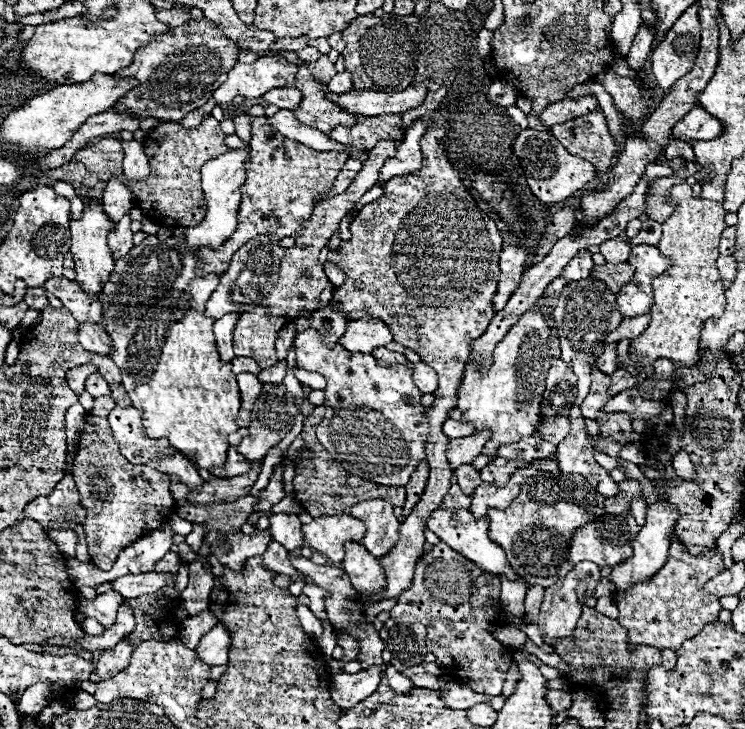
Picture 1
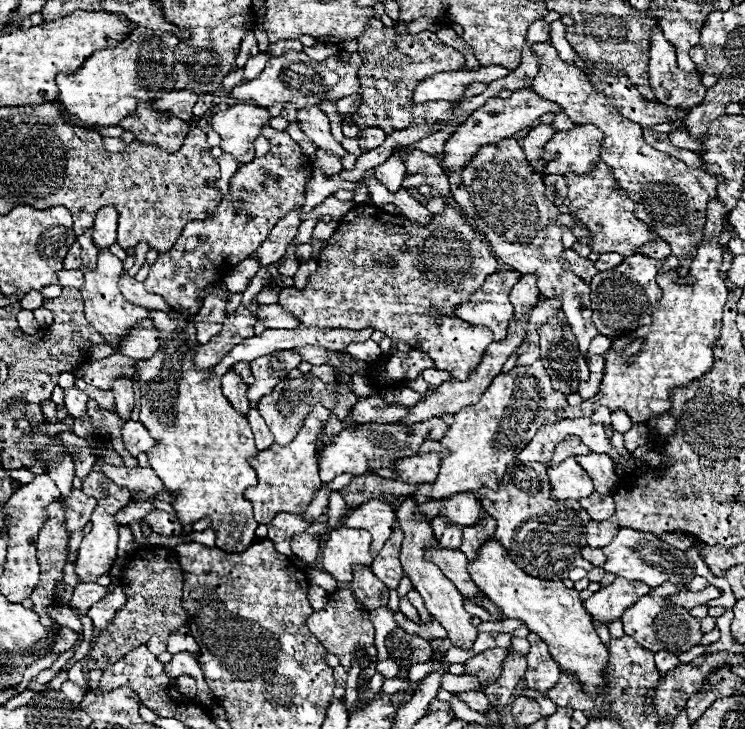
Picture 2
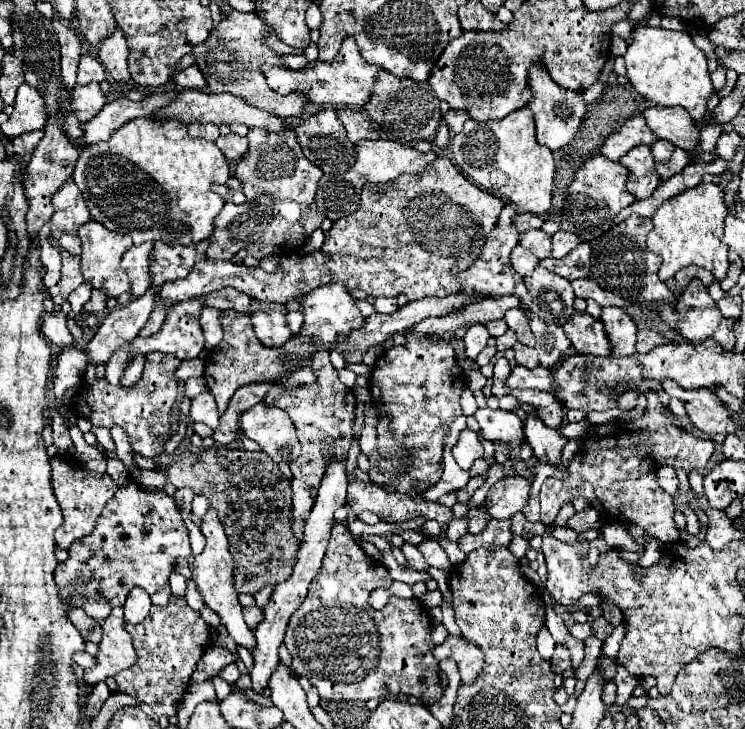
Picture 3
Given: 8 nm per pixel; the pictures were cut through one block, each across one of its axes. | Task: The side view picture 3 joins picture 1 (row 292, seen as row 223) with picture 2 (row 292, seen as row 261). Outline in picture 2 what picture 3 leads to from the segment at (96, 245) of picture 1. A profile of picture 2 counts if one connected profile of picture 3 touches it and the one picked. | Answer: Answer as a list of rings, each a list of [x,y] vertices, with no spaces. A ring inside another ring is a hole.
[[[100,248],[98,262],[96,262],[94,270],[82,268],[82,272],[84,272],[84,284],[82,284],[80,292],[82,292],[82,298],[84,298],[84,306],[86,306],[86,318],[106,338],[106,342],[112,348],[116,348],[116,340],[120,340],[120,336],[124,336],[124,332],[128,332],[128,328],[132,328],[132,324],[148,318],[148,310],[130,304],[120,294],[118,280],[124,272],[122,260],[118,260],[112,252],[108,252],[108,248]]]

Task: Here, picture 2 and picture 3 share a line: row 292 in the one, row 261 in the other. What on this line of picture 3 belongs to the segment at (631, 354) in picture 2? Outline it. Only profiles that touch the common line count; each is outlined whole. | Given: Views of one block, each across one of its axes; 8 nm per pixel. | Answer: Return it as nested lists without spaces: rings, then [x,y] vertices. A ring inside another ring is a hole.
[[[716,184],[694,186],[692,190],[684,190],[676,198],[664,202],[652,216],[654,228],[648,232],[646,240],[648,248],[654,254],[662,256],[662,268],[658,272],[658,278],[666,282],[668,278],[674,278],[680,268],[696,264],[710,270],[716,282],[722,282],[728,270],[728,246],[720,242],[720,236],[724,232],[724,218],[726,206],[722,202],[722,192]]]

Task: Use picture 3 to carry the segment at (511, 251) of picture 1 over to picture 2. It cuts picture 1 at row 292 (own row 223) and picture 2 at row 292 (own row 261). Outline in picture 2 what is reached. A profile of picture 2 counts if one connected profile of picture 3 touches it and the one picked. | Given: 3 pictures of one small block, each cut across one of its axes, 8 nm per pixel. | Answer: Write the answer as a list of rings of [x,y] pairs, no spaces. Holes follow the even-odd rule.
[[[516,270],[494,272],[466,304],[456,308],[456,316],[460,316],[468,324],[488,326],[494,332],[496,340],[504,340],[508,320],[514,314],[508,294],[512,286],[520,280],[520,276],[522,274]]]

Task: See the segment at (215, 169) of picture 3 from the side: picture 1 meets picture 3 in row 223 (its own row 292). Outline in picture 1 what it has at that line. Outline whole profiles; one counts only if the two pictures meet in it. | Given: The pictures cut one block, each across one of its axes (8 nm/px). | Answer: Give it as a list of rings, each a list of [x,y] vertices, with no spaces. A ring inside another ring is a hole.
[[[244,146],[244,148],[238,148],[238,150],[226,152],[226,154],[222,154],[222,156],[214,158],[214,160],[210,160],[210,162],[206,162],[206,164],[202,166],[202,188],[204,188],[204,196],[206,196],[206,206],[208,206],[208,210],[206,210],[204,220],[202,220],[198,226],[186,228],[186,232],[184,232],[184,242],[182,242],[182,244],[178,244],[178,240],[172,238],[172,236],[170,236],[170,238],[164,238],[164,240],[160,240],[158,236],[146,236],[138,246],[134,246],[134,248],[128,252],[128,256],[124,256],[124,258],[120,258],[120,260],[114,260],[112,276],[110,276],[110,280],[104,284],[104,288],[102,288],[100,296],[98,296],[98,300],[100,300],[102,308],[104,308],[104,316],[102,316],[102,320],[100,320],[100,326],[102,326],[102,328],[108,332],[108,336],[112,338],[112,348],[114,348],[112,360],[116,362],[116,366],[118,366],[120,372],[122,372],[122,386],[126,388],[126,392],[128,392],[128,396],[130,396],[130,400],[132,400],[132,406],[144,410],[144,428],[146,428],[146,434],[148,434],[150,438],[168,438],[170,444],[172,444],[174,448],[182,450],[182,452],[188,454],[188,456],[196,456],[194,460],[196,460],[196,464],[198,464],[200,468],[224,466],[224,462],[226,462],[226,450],[228,450],[228,440],[226,440],[226,438],[228,438],[230,432],[236,432],[236,430],[238,430],[238,426],[236,426],[234,420],[236,420],[238,410],[240,410],[240,390],[238,390],[238,384],[236,384],[236,374],[232,374],[232,364],[230,364],[230,362],[222,362],[220,356],[218,356],[216,340],[214,340],[214,334],[212,334],[212,324],[214,324],[214,320],[208,318],[208,316],[204,314],[208,298],[212,296],[212,292],[214,292],[214,290],[218,288],[218,284],[220,284],[220,274],[198,276],[198,274],[196,274],[196,268],[198,268],[200,260],[196,258],[194,252],[196,252],[196,248],[202,248],[202,246],[220,248],[220,246],[228,240],[228,236],[232,236],[232,232],[236,230],[236,224],[238,224],[238,220],[236,220],[236,210],[238,210],[238,204],[240,204],[240,186],[242,186],[242,182],[244,182],[244,160],[248,160],[248,150],[250,150],[250,148]]]

